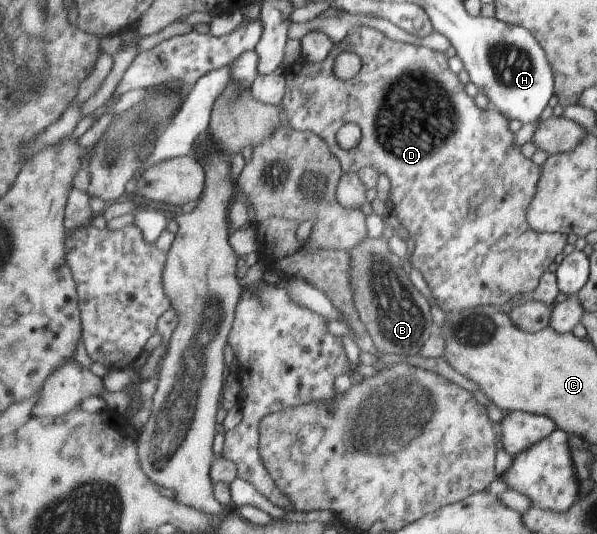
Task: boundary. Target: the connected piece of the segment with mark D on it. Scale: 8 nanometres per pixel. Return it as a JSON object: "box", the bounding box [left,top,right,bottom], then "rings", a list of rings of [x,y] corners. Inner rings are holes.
{"box":[282,26,566,313],"rings":[[[361,26],[353,28],[338,43],[335,43],[332,52],[326,60],[322,62],[300,61],[286,71],[287,85],[285,88],[285,96],[283,98],[282,111],[283,117],[297,131],[313,132],[320,135],[331,146],[332,152],[340,159],[343,166],[343,172],[350,171],[358,173],[364,167],[375,168],[379,174],[386,174],[392,180],[392,190],[390,190],[389,204],[394,204],[396,216],[402,222],[406,234],[410,237],[410,251],[406,258],[406,263],[417,269],[423,276],[427,286],[430,288],[431,294],[436,300],[436,304],[446,313],[450,311],[460,312],[466,309],[476,308],[479,306],[490,306],[500,304],[510,300],[508,296],[504,298],[496,298],[498,292],[522,292],[522,294],[530,294],[535,290],[540,276],[544,270],[550,266],[550,262],[554,260],[554,256],[564,248],[566,244],[566,234],[564,233],[547,233],[532,230],[526,221],[527,206],[531,204],[532,197],[535,196],[535,190],[538,187],[538,165],[532,164],[528,158],[524,158],[518,150],[515,143],[514,133],[508,130],[506,122],[502,116],[498,116],[498,112],[493,107],[481,110],[474,104],[472,97],[466,94],[462,80],[458,78],[456,73],[450,70],[448,66],[448,56],[445,52],[436,51],[428,46],[414,46],[414,44],[406,44],[406,42],[398,42],[391,40],[380,30],[370,28],[370,26]],[[354,51],[363,60],[363,67],[360,74],[350,80],[342,80],[334,74],[334,63],[336,56],[340,52]],[[354,122],[362,127],[362,138],[357,142],[345,143],[340,141],[338,130],[348,124]]]}

